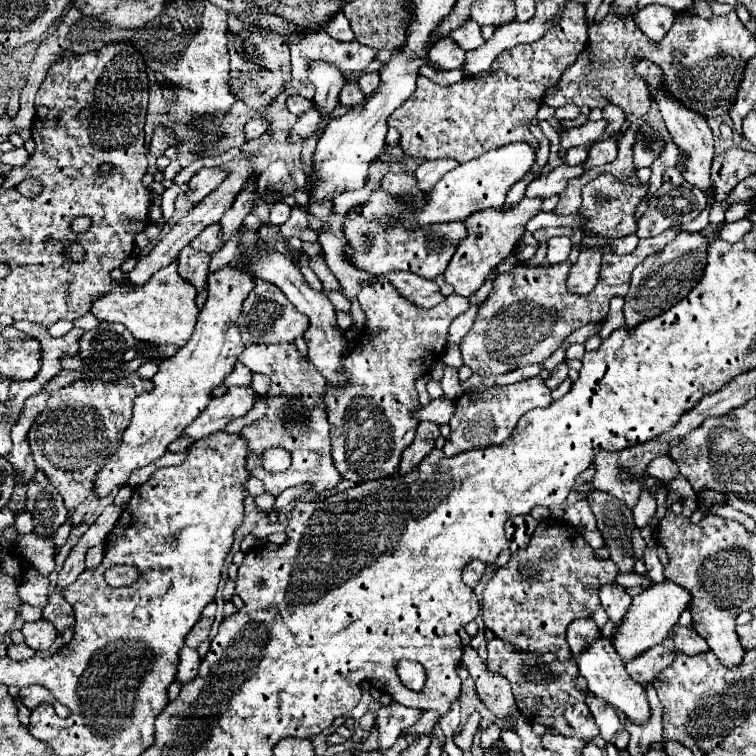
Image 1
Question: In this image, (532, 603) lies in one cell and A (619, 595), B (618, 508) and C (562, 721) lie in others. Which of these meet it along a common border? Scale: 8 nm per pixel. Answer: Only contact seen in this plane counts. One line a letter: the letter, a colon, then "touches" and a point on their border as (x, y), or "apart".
A: touches (599, 591)
B: touches (614, 563)
C: touches (517, 648)

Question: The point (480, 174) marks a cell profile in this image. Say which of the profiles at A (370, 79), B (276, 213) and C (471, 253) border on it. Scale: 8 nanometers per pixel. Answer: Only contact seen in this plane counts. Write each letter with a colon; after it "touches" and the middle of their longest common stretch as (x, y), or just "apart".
A: apart
B: apart
C: touches (481, 209)

